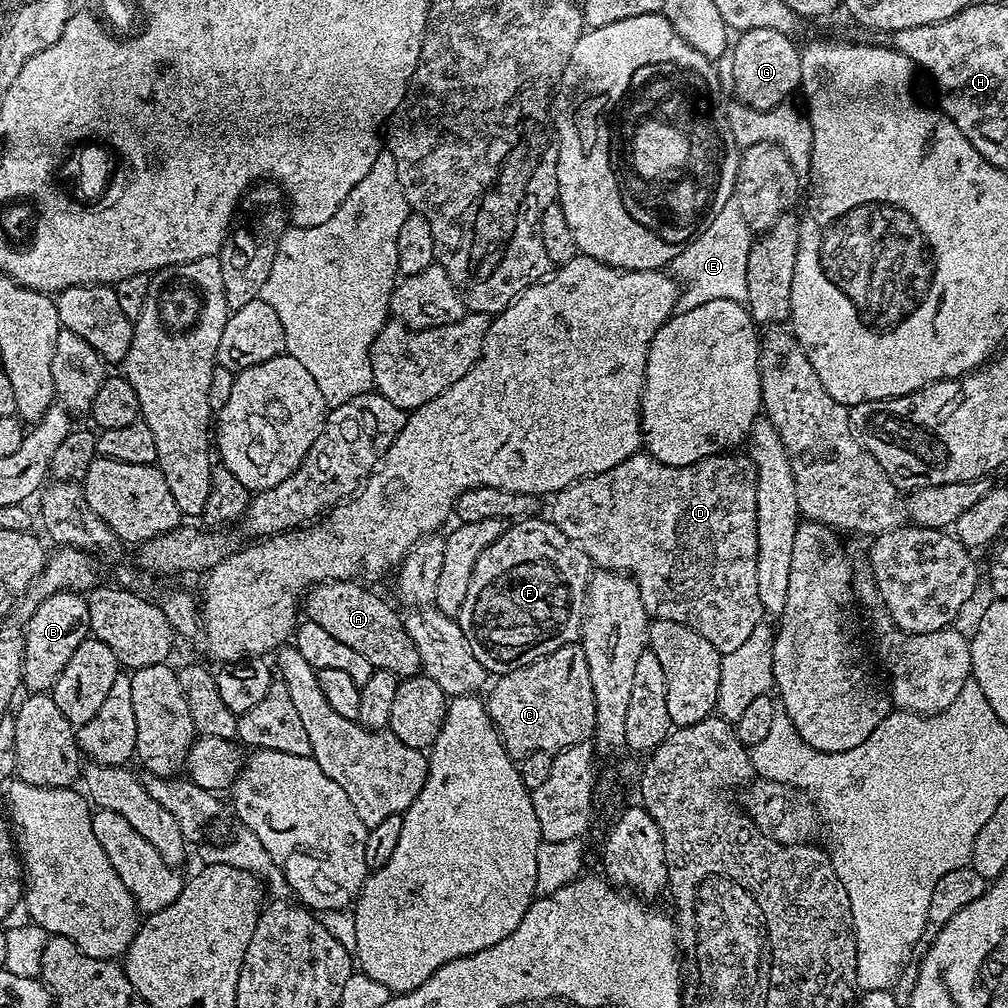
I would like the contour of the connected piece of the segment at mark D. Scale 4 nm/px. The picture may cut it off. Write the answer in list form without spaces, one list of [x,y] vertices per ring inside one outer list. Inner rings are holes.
[[[641,450],[635,456],[626,458],[626,462],[618,462],[610,470],[602,474],[587,476],[576,480],[570,486],[555,493],[551,497],[552,513],[550,519],[566,538],[570,538],[583,550],[589,561],[597,569],[611,570],[624,573],[635,580],[638,590],[642,594],[644,609],[648,611],[649,617],[657,620],[669,620],[670,622],[682,622],[682,626],[690,626],[690,630],[698,630],[714,650],[721,654],[730,650],[738,650],[754,626],[758,626],[765,619],[766,613],[762,602],[758,602],[758,502],[756,501],[756,467],[744,454],[721,454],[719,456],[707,456],[690,466],[666,466],[649,456],[647,451]]]

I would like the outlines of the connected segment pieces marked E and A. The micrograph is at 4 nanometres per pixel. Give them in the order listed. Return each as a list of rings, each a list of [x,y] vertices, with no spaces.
[[[734,196],[719,205],[715,218],[691,241],[682,254],[676,255],[670,265],[673,275],[681,285],[677,307],[684,311],[694,309],[705,302],[725,299],[746,302],[746,269],[752,249],[752,231],[746,225],[739,203]]]
[[[355,579],[326,580],[323,584],[316,584],[307,589],[302,600],[303,615],[309,620],[318,622],[318,626],[322,626],[322,630],[328,631],[333,638],[338,638],[338,642],[358,650],[358,654],[363,654],[373,669],[390,670],[390,674],[401,678],[417,675],[421,671],[418,646],[414,646],[414,638],[410,638],[410,634],[404,628],[401,613],[396,613],[378,593],[371,592],[370,589],[356,583],[360,582]]]

